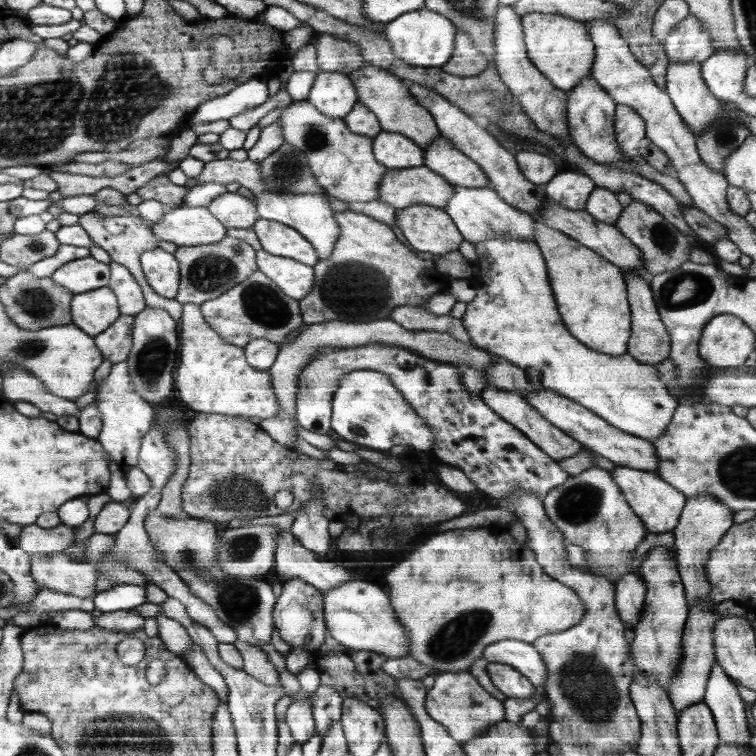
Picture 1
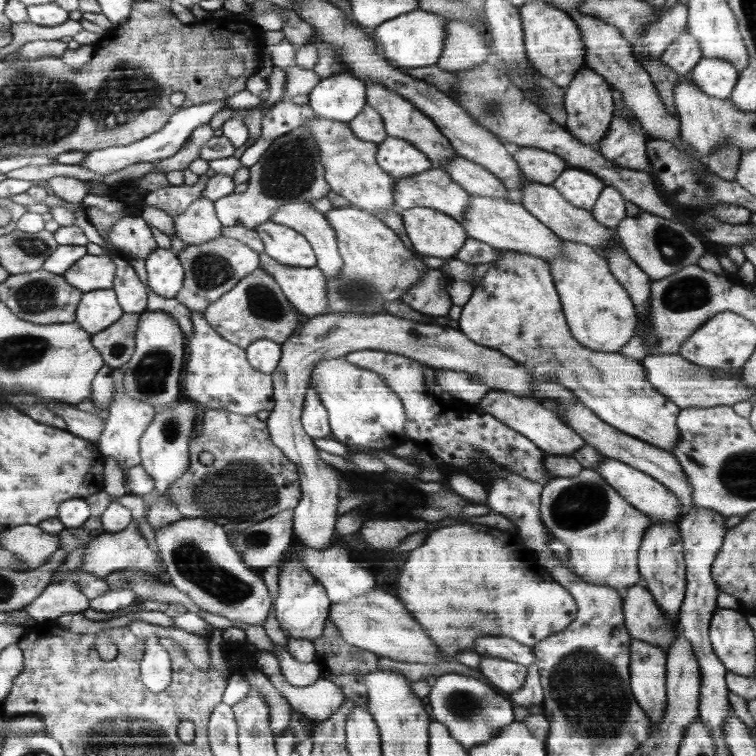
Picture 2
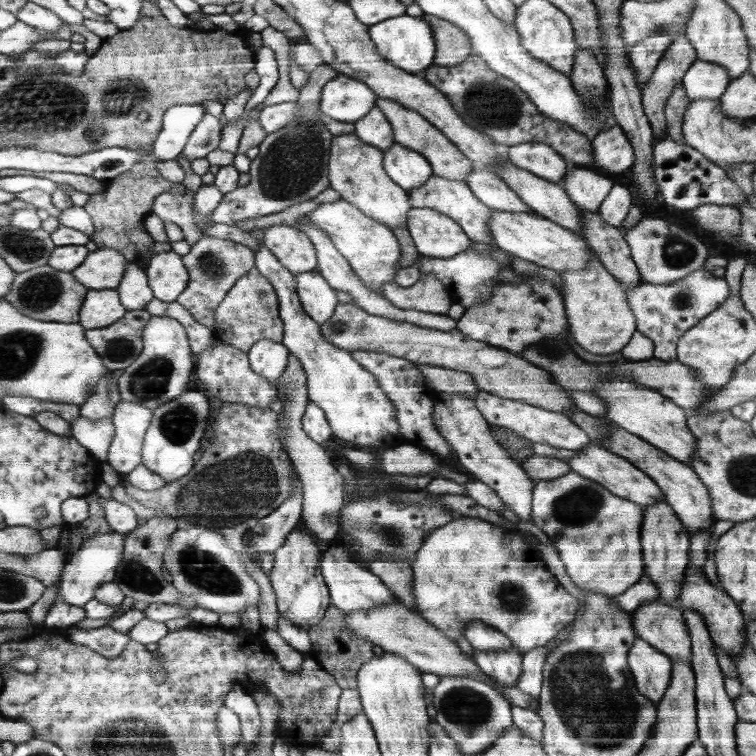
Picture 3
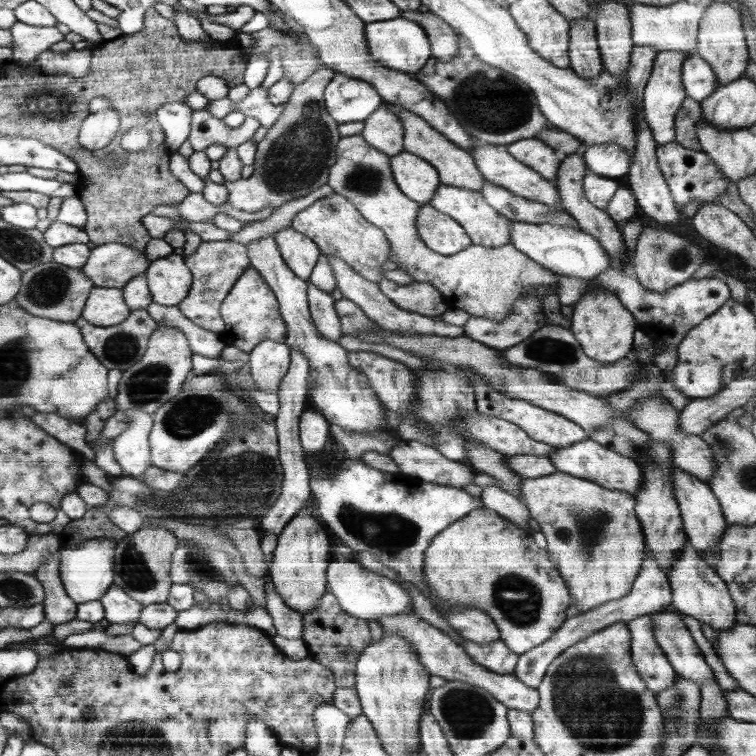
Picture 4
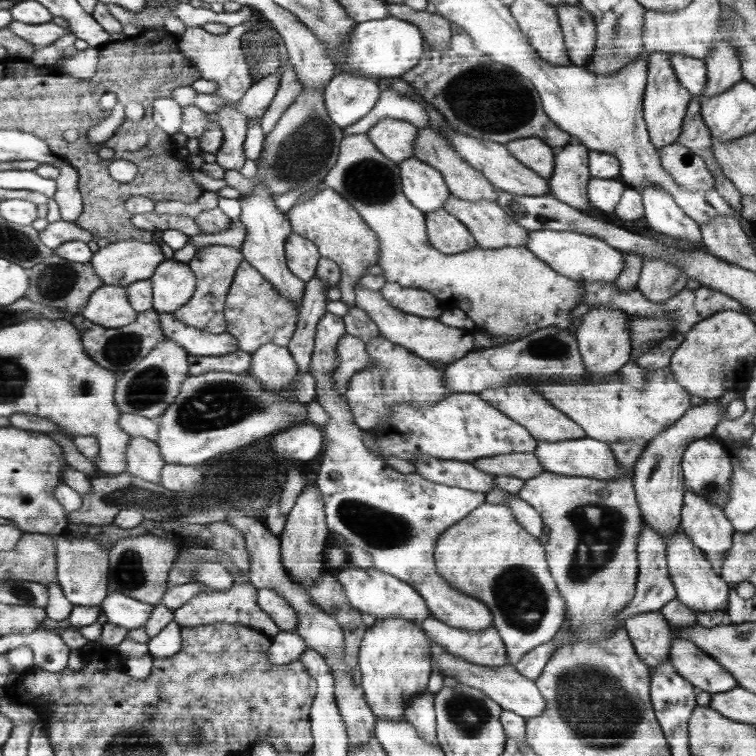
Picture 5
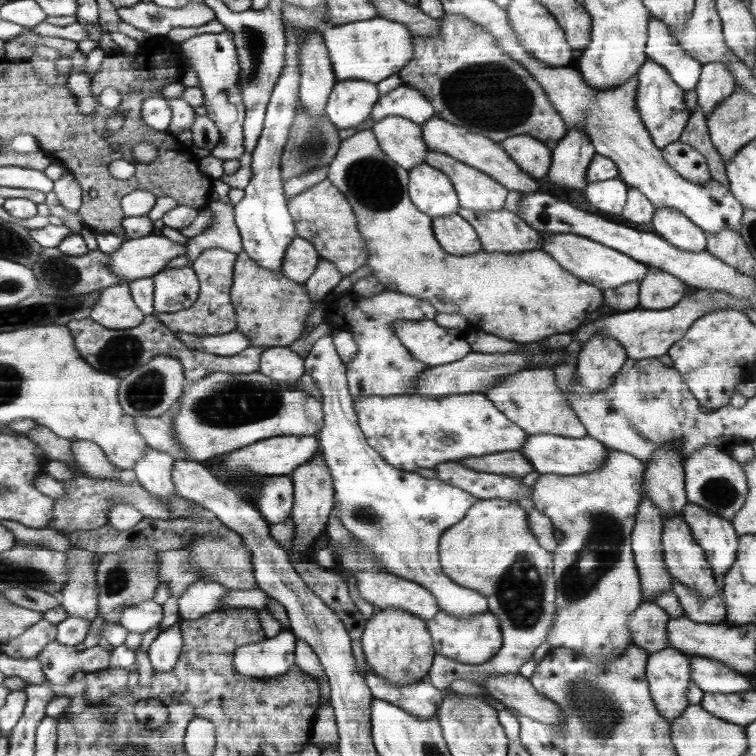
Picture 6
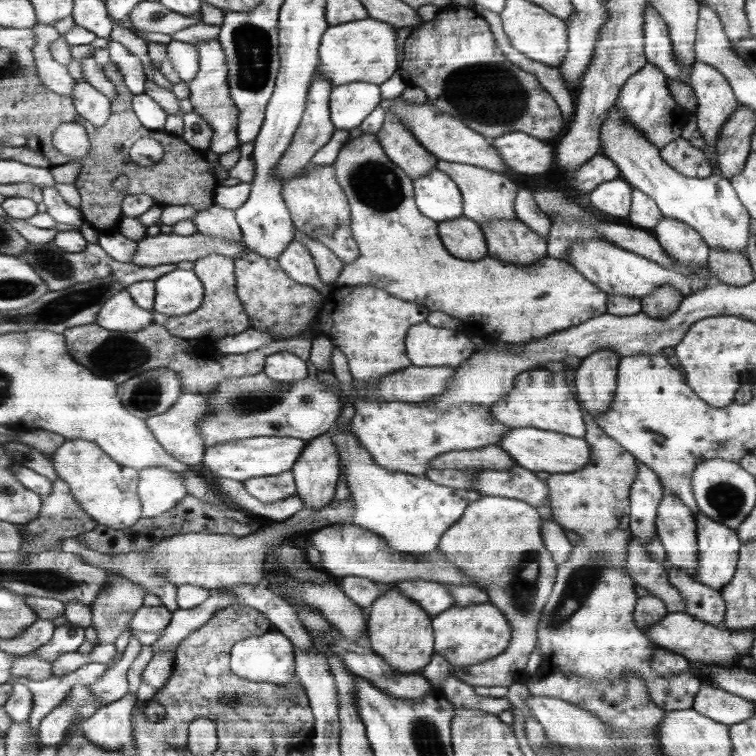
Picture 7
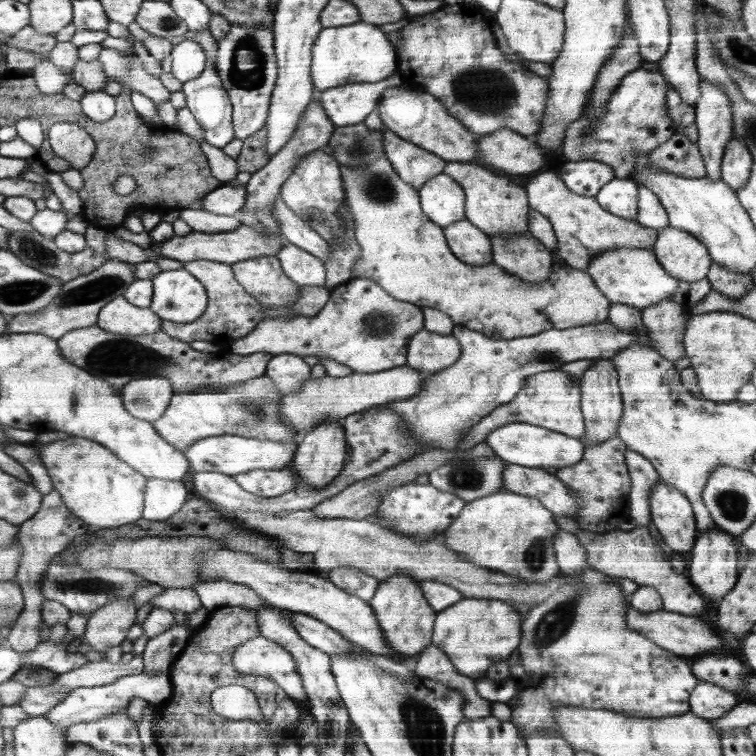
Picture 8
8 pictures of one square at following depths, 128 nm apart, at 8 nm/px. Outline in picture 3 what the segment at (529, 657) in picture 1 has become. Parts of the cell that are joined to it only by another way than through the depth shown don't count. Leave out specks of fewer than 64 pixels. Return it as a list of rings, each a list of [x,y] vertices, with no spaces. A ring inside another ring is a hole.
[[[474,620],[465,628],[465,637],[474,649],[478,650],[512,650],[515,648],[513,641],[494,628],[492,625],[485,624],[482,620]]]

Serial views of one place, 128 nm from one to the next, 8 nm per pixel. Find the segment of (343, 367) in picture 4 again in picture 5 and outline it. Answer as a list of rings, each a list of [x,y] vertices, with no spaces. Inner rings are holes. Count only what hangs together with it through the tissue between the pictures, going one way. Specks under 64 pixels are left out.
[[[259,183],[258,187],[251,192],[250,196],[246,196],[239,200],[241,208],[240,220],[245,224],[246,237],[241,247],[246,262],[256,268],[262,276],[268,278],[272,284],[281,292],[282,297],[290,298],[290,301],[298,302],[298,310],[300,314],[300,305],[305,297],[305,287],[308,285],[302,281],[300,277],[294,276],[288,268],[288,258],[285,257],[285,246],[290,236],[293,235],[293,228],[290,224],[286,213],[282,213],[276,209],[274,205],[273,193],[265,184]]]

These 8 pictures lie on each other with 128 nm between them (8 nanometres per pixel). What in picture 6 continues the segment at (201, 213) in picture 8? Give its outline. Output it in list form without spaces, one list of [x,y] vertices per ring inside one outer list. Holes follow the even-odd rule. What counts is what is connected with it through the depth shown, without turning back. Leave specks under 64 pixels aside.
[[[222,201],[210,203],[213,214],[213,223],[204,232],[187,240],[188,267],[193,268],[194,260],[202,252],[212,248],[222,248],[229,252],[238,252],[242,250],[240,245],[240,236],[235,227],[235,216],[233,205],[228,205]]]

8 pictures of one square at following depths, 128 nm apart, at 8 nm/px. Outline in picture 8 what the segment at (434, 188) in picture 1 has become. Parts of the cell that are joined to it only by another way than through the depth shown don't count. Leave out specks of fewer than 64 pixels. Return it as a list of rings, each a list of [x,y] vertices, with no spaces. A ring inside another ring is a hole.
[[[532,233],[526,236],[493,236],[493,263],[530,283],[551,280],[553,253]]]

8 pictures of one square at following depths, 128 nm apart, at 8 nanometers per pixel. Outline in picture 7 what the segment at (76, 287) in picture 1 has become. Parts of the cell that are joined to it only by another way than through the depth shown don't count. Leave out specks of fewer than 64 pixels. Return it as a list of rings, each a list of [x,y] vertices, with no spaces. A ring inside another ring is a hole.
[[[196,232],[191,236],[179,236],[176,234],[156,234],[156,236],[148,236],[146,234],[143,240],[138,241],[134,256],[132,256],[132,264],[138,267],[156,267],[159,265],[169,266],[170,264],[176,265],[182,261],[195,262],[206,256],[213,254],[220,254],[220,256],[228,256],[232,260],[236,260],[238,256],[245,255],[249,251],[249,246],[246,246],[244,238],[240,241],[230,241],[230,238],[224,237],[208,237]]]

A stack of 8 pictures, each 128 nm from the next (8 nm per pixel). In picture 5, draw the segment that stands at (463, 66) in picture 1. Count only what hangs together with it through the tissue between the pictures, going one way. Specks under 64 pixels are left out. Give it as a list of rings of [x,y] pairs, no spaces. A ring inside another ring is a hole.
[[[389,3],[389,16],[398,17],[400,20],[410,21],[421,29],[424,42],[429,48],[438,48],[442,52],[449,49],[453,37],[453,27],[446,17],[426,10],[410,8],[405,4]]]

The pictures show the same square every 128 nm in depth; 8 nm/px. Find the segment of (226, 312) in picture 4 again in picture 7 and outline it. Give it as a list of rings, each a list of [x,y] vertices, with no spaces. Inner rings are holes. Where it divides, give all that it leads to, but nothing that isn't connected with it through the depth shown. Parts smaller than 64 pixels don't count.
[[[248,251],[233,260],[236,278],[236,297],[244,313],[250,317],[251,328],[272,332],[281,338],[296,337],[305,331],[319,315],[324,302],[320,292],[310,285],[294,281],[276,259]]]

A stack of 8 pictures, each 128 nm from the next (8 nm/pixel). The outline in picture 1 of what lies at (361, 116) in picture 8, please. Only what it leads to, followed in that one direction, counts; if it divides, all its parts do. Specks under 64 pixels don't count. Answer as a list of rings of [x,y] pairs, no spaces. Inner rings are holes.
[[[319,71],[307,101],[328,116],[343,118],[358,104],[359,95],[349,75],[341,72]]]

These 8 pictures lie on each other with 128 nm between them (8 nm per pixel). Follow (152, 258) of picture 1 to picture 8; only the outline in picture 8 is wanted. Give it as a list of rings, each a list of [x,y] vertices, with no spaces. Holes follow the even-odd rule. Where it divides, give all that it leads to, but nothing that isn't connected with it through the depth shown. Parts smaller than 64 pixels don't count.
[[[166,270],[153,279],[150,309],[164,321],[192,323],[208,310],[208,290],[186,270]]]

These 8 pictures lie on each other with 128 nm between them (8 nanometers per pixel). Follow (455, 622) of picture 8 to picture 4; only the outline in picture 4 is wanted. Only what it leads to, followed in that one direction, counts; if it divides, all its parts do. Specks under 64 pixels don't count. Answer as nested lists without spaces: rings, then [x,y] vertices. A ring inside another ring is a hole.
[[[464,638],[462,646],[478,664],[492,672],[513,674],[517,668],[519,654],[510,649],[501,639],[478,644],[477,641]]]

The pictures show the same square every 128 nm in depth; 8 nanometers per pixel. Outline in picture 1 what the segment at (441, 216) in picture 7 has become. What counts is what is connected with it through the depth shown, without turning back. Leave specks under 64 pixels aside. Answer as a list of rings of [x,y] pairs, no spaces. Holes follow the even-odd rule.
[[[383,130],[373,140],[376,159],[388,169],[404,170],[425,164],[424,149],[402,133]]]

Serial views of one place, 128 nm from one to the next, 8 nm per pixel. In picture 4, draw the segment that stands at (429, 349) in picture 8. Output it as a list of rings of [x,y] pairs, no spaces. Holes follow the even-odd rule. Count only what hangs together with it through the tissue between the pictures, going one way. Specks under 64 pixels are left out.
[[[328,256],[328,264],[334,273],[336,279],[336,288],[340,290],[343,299],[354,302],[363,312],[363,314],[371,318],[381,329],[399,335],[434,335],[446,339],[460,338],[466,335],[465,329],[455,324],[446,323],[441,317],[424,316],[421,313],[406,311],[394,305],[380,290],[379,284],[373,281],[364,279],[360,274],[357,274],[340,258]]]

